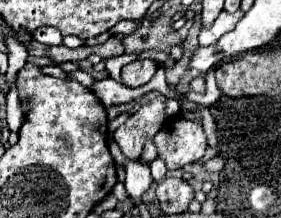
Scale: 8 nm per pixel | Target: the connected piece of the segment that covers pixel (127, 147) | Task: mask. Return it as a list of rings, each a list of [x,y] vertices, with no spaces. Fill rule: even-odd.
[[[158,97],[148,105],[142,105],[140,111],[132,113],[130,119],[114,131],[114,139],[120,145],[124,157],[140,159],[146,139],[152,139],[164,125],[164,121],[164,97]]]

